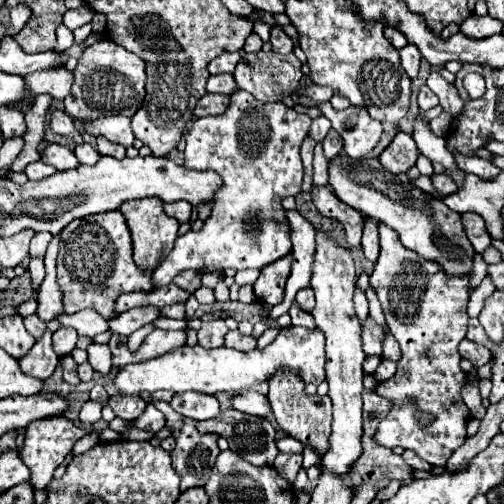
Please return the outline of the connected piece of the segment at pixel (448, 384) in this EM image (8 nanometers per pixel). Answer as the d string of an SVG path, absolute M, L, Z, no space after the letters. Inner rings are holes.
M380 223L380 257L370 275L370 285L382 303L386 323L392 335L396 337L396 341L400 343L400 351L402 351L396 375L376 385L378 395L396 401L396 409L390 411L388 417L380 421L380 427L376 431L376 443L380 443L382 447L390 447L390 449L392 447L414 449L424 461L432 465L446 465L448 457L464 443L466 423L470 419L470 409L462 401L462 389L466 387L468 375L460 367L462 357L458 353L458 343L466 337L468 319L470 319L466 313L468 279L448 277L440 265L426 261L414 251L406 249L400 243L396 231ZM410 399L416 399L416 403L412 405ZM418 413L428 413L434 417L434 421L428 425L420 425L420 421L416 419Z

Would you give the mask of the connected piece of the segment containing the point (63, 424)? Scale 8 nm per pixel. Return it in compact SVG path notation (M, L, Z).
M56 415L56 417L48 417L48 419L40 419L40 421L32 421L26 427L26 435L24 435L24 449L20 451L22 461L30 467L32 471L32 487L34 489L42 489L52 481L52 473L56 471L56 467L66 459L66 455L72 451L74 443L84 437L84 431L78 429L70 419L66 419L64 415Z

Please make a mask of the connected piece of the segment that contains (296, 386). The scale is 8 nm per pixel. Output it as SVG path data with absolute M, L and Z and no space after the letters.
M278 371L274 375L274 389L268 391L268 399L272 403L274 417L278 425L296 441L300 441L304 447L310 447L318 459L324 457L324 451L328 451L328 435L332 425L332 399L328 395L306 395L304 383L298 375L290 371Z

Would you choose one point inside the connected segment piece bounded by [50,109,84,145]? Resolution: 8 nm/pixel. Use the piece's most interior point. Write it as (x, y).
(60, 123)

